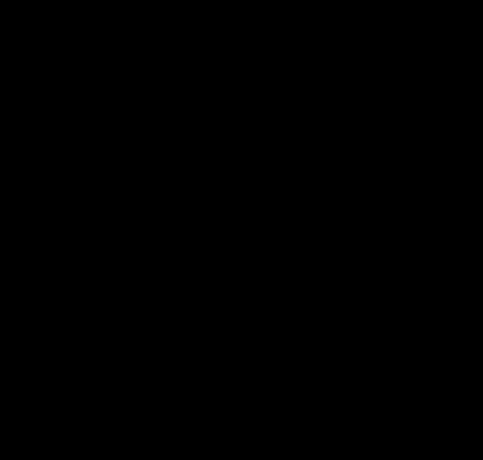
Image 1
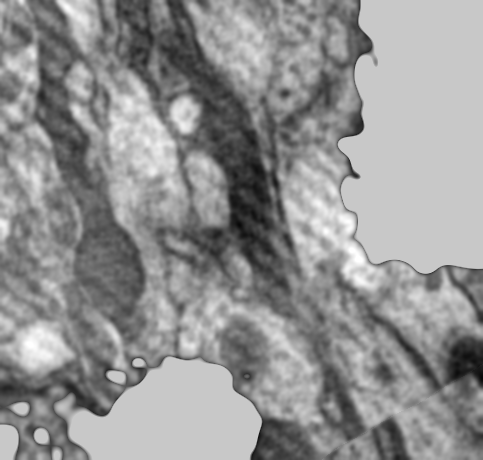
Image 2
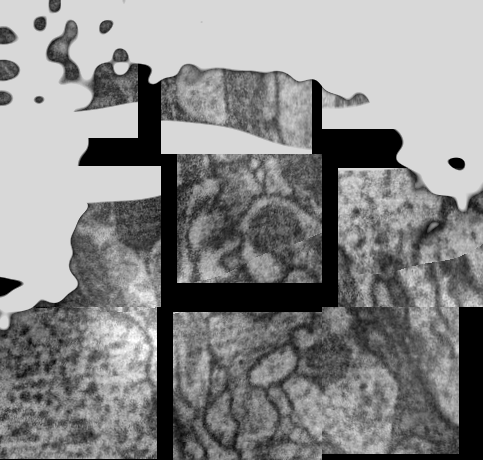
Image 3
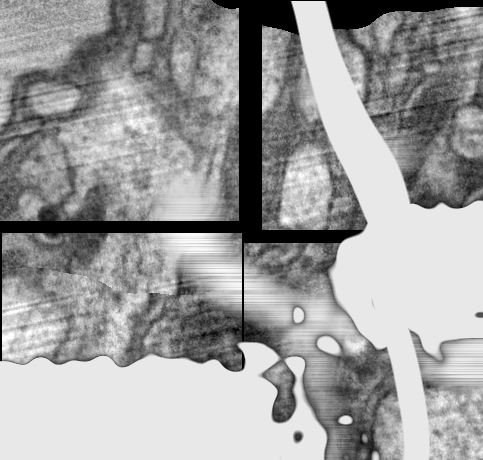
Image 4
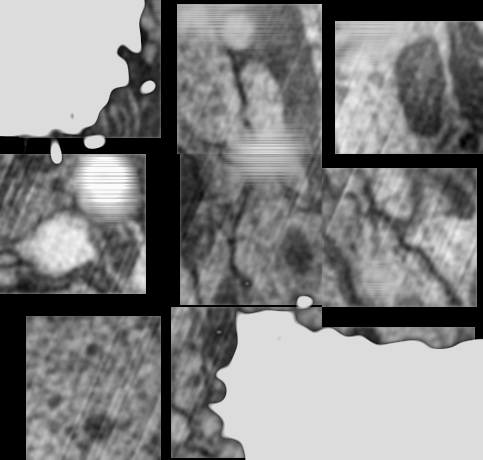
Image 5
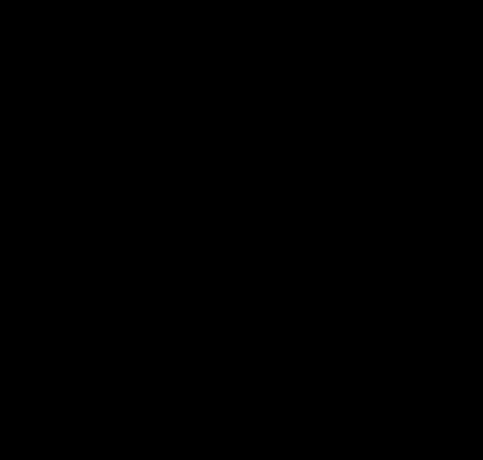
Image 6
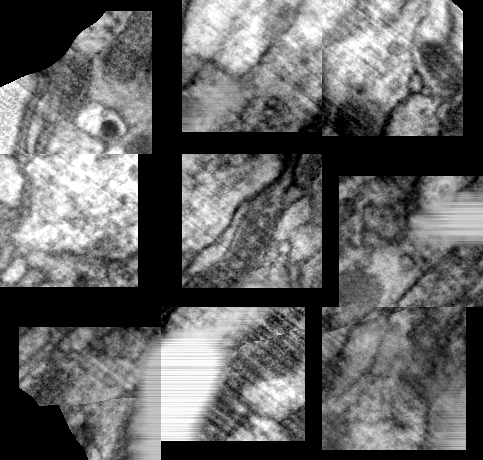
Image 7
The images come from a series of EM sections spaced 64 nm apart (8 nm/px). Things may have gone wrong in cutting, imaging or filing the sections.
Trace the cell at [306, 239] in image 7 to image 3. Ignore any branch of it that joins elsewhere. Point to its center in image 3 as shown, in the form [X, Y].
[239, 190]

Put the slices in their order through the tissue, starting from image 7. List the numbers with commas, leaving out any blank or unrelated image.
7, 4, 3, 2, 5

